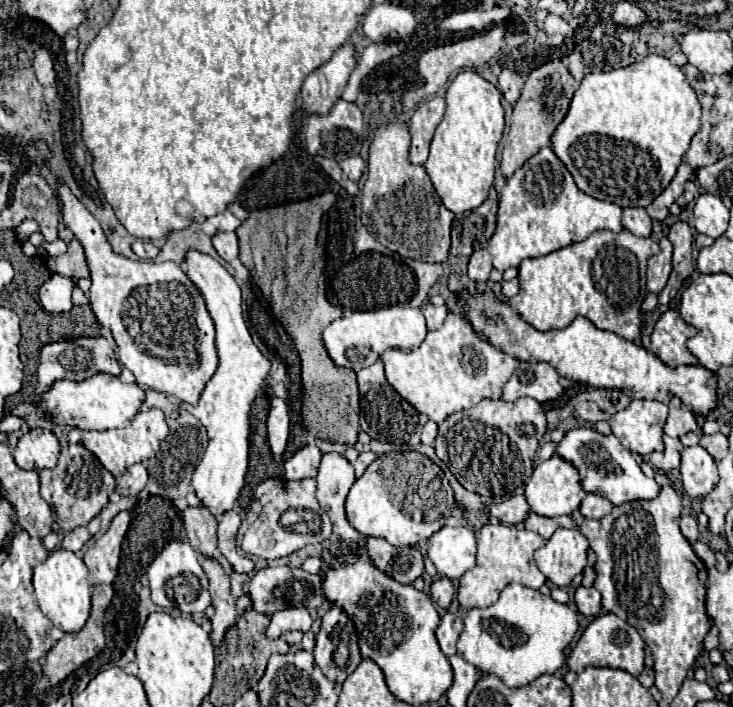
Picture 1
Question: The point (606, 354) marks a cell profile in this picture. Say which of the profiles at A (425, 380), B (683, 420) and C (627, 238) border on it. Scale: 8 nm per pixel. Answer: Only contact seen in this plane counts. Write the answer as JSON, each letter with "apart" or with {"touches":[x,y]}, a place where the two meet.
{"A":{"touches":[488,340]},"B":{"touches":[682,404]},"C":{"touches":[569,324]}}

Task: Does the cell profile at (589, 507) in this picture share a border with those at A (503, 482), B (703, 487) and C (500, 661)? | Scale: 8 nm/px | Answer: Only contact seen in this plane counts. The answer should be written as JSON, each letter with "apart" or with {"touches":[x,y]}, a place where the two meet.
{"A":"apart","B":"apart","C":"apart"}

